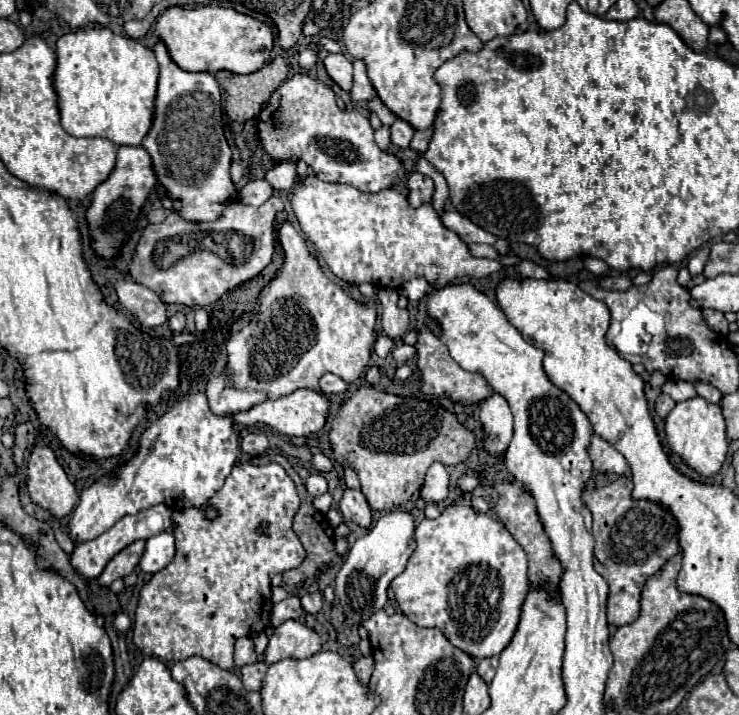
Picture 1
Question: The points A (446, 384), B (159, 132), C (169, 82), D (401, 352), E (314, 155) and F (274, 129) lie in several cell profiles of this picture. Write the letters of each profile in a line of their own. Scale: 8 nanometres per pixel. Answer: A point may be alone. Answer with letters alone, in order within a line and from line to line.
A
B C
D
E F

